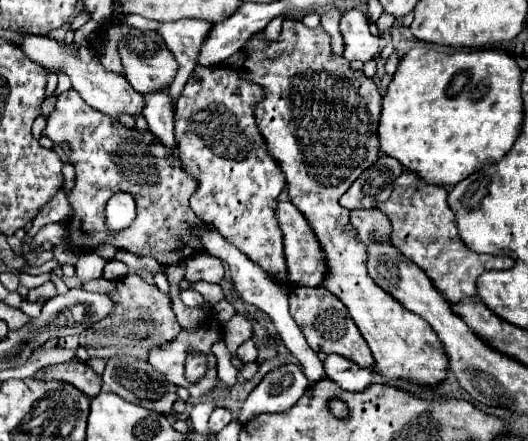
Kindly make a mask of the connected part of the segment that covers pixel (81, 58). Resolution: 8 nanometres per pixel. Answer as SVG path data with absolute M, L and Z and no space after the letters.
M20 32L20 44L16 44L16 48L20 48L28 60L44 66L46 70L64 72L72 80L72 88L92 108L96 108L96 110L100 110L112 118L118 118L122 114L130 114L132 118L136 118L144 112L144 94L132 90L132 86L128 84L128 80L124 76L104 70L104 66L100 66L100 60L90 52L88 46L72 48L72 44L68 44L68 42L58 42L58 40L48 38L48 36L36 36L36 34L28 34L28 32Z

